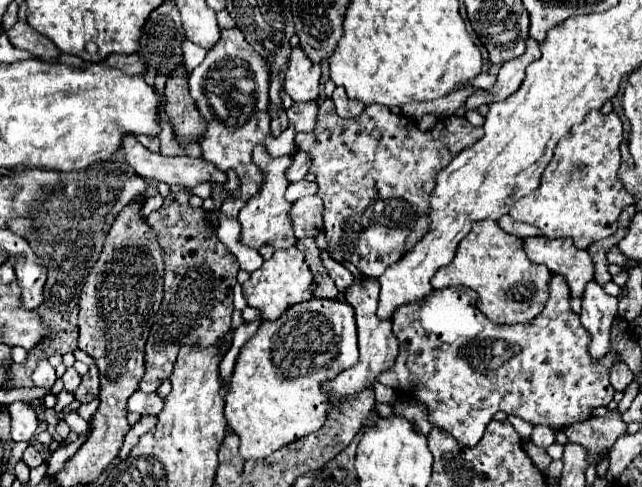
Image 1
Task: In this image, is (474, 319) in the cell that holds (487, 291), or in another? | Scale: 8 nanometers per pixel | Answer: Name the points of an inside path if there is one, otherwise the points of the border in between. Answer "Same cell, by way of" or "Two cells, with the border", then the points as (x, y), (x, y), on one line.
Two cells, with the border (433, 289), (456, 287), (459, 285), (471, 288), (477, 294), (477, 309), (496, 324), (514, 325), (517, 323), (528, 323), (535, 318)

